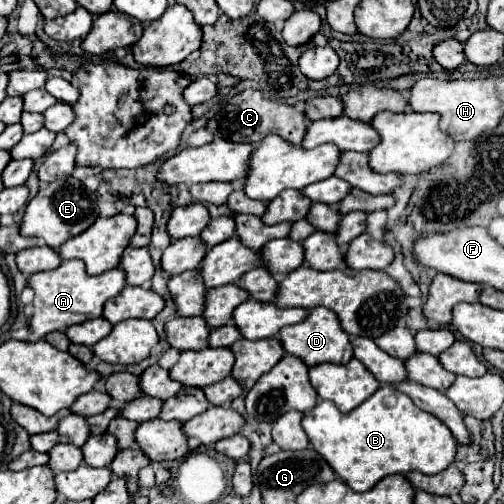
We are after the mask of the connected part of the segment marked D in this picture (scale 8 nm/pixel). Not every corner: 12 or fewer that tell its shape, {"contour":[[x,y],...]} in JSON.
{"contour":[[336,312],[310,316],[278,332],[286,354],[308,366],[348,364],[350,334]]}

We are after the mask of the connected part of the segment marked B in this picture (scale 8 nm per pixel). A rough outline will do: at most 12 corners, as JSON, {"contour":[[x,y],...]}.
{"contour":[[388,384],[342,414],[320,400],[302,428],[356,492],[442,472],[448,426]]}

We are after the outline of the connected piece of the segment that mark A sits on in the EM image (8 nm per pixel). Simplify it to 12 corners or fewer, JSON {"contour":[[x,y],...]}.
{"contour":[[82,260],[32,274],[30,340],[100,318],[126,288],[120,268]]}

